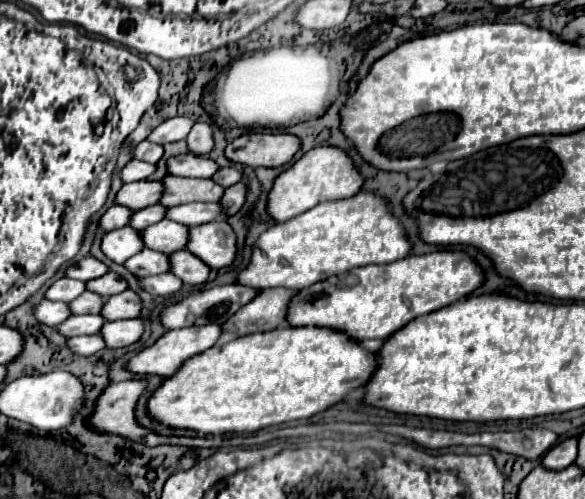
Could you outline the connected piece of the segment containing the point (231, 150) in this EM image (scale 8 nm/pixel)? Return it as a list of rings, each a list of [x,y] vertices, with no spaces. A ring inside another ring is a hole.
[[[250,132],[228,142],[224,154],[230,162],[244,164],[250,168],[284,166],[298,152],[300,140],[292,134],[268,134]]]

